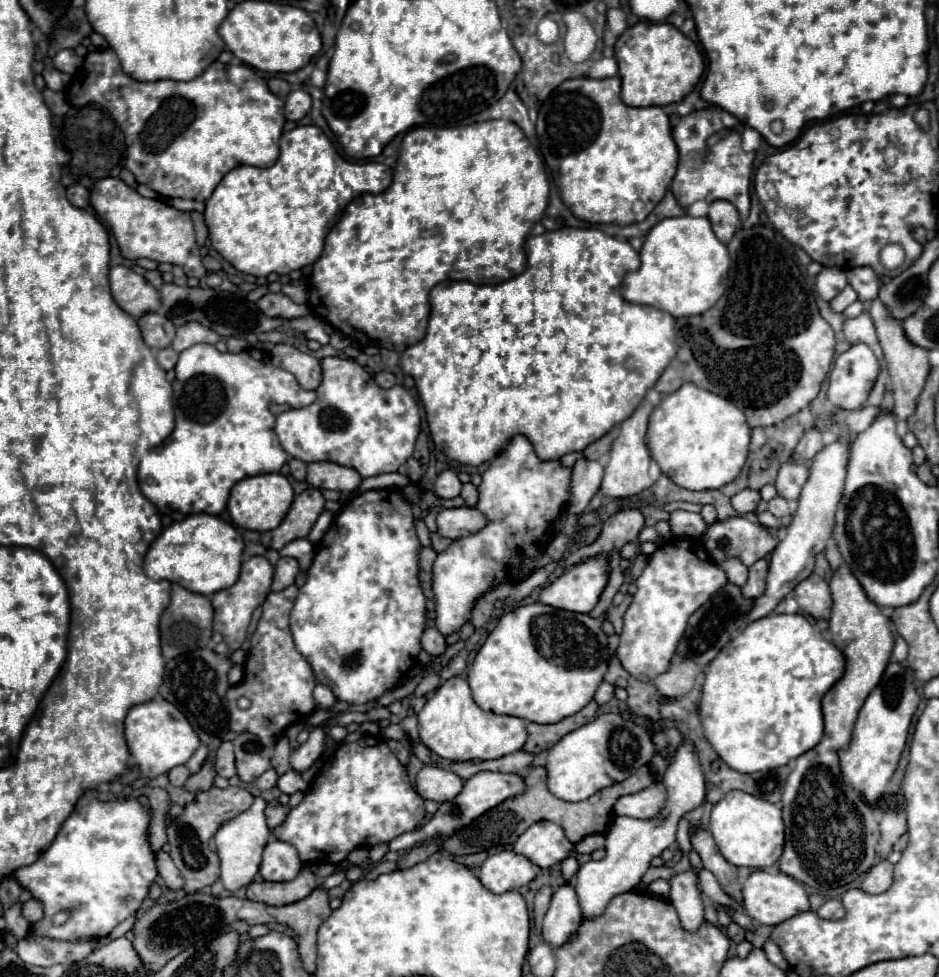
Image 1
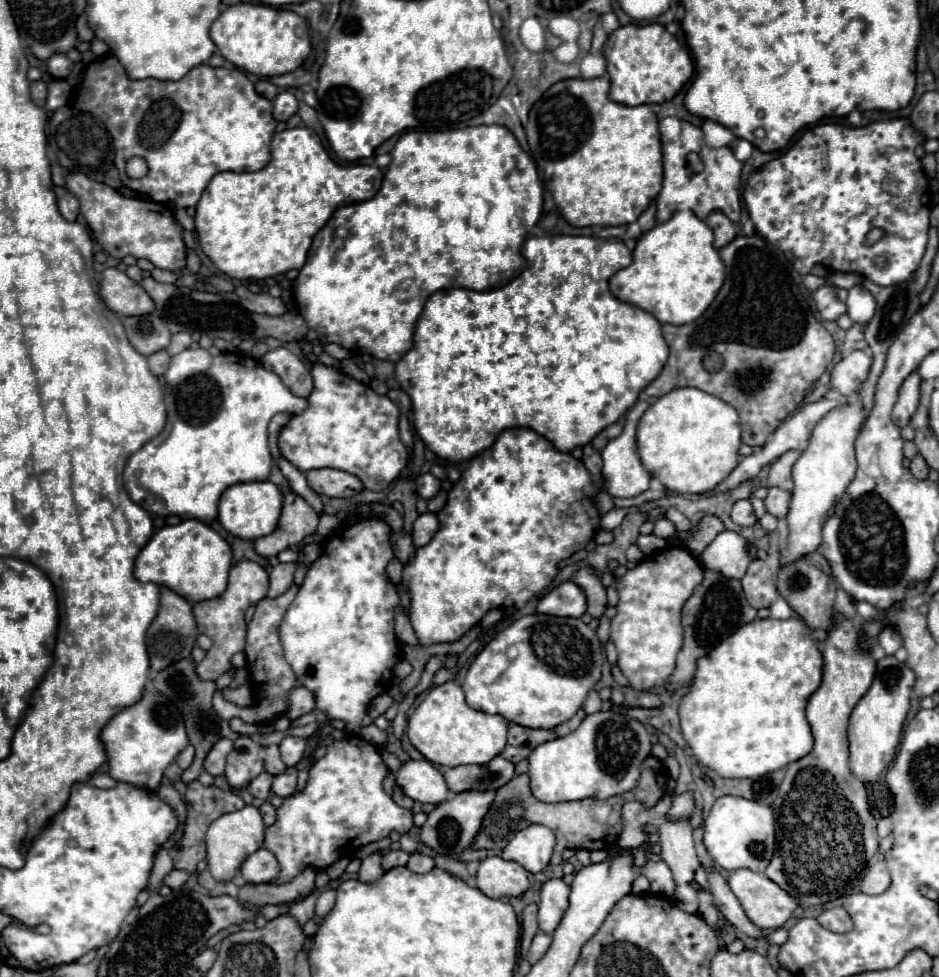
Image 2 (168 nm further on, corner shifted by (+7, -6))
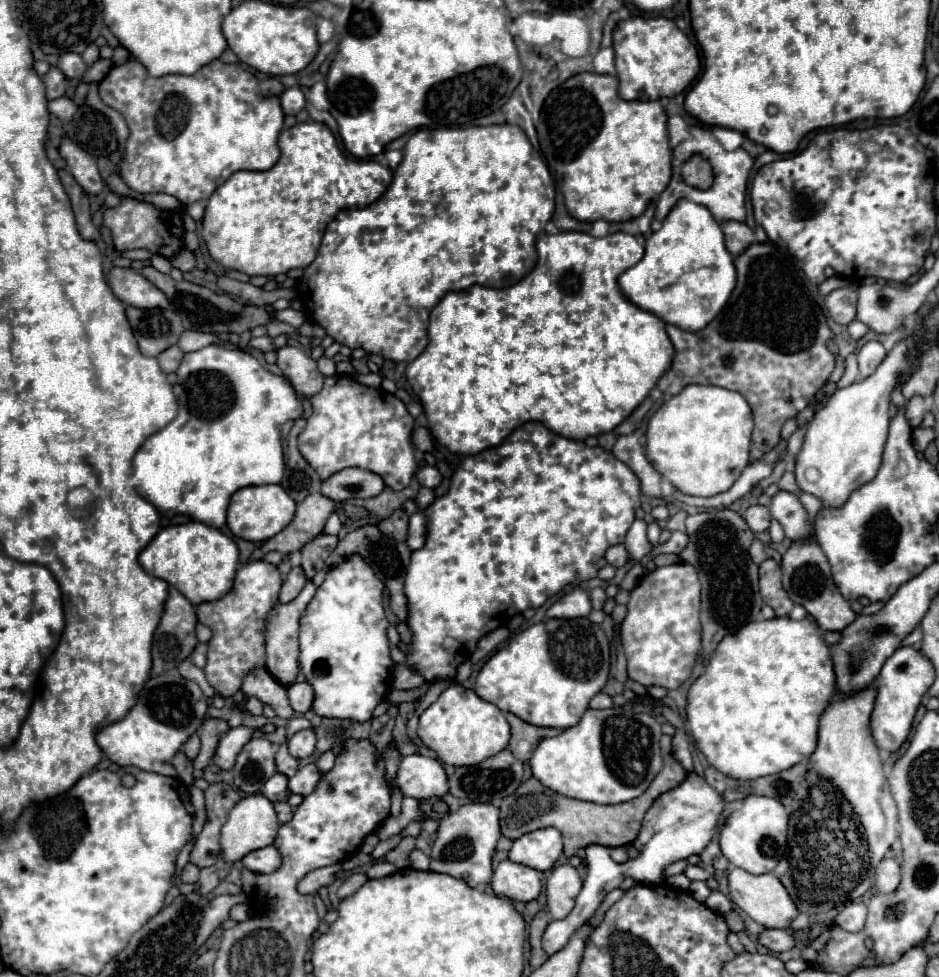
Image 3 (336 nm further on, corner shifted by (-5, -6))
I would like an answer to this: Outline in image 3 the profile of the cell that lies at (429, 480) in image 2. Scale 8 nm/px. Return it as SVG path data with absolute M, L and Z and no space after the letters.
M426 465L426 467L420 467L420 469L416 471L416 479L418 479L418 483L420 483L420 485L434 489L434 487L438 487L438 483L440 483L442 475L440 475L440 471L438 471L436 467Z

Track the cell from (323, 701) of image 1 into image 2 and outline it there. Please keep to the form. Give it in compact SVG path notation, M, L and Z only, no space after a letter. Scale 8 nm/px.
M296 687L290 693L290 707L286 713L290 719L298 719L298 717L302 717L314 709L316 709L316 699L314 699L312 691L308 691L306 687Z

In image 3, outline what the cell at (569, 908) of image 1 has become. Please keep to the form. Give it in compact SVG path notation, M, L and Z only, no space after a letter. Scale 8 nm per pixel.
M556 865L546 881L546 899L548 899L548 913L552 919L564 919L572 907L574 899L582 889L582 879L578 871L570 865Z

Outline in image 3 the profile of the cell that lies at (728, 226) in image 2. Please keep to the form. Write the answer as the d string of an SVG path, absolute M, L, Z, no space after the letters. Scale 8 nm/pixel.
M728 221L722 225L722 231L724 231L724 239L726 239L726 249L730 251L732 257L738 257L754 243L754 233L746 223Z

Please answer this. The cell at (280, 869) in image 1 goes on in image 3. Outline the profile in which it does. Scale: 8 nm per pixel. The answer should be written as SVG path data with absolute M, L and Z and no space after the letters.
M264 847L264 849L256 849L248 855L242 857L242 863L246 869L250 869L252 873L272 873L280 867L282 857L276 851L276 847Z

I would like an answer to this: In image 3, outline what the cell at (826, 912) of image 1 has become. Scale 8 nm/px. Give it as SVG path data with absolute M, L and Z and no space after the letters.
M850 903L836 917L836 925L846 931L860 931L864 927L866 913L868 913L868 909L864 903Z

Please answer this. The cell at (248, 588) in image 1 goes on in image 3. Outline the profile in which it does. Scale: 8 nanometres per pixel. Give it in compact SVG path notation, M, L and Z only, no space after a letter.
M252 561L238 569L234 587L216 601L202 603L196 607L198 621L212 631L212 639L208 641L208 655L204 665L206 681L216 691L214 697L232 697L240 691L242 679L266 665L266 621L272 607L278 603L278 591L282 587L282 577L276 565L266 561Z

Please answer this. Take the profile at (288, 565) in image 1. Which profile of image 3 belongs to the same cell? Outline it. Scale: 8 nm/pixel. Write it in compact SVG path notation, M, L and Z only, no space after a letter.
M292 567L292 571L284 577L284 585L280 591L280 603L290 603L292 599L298 597L298 593L302 591L302 587L306 585L306 575L302 571L302 567Z

